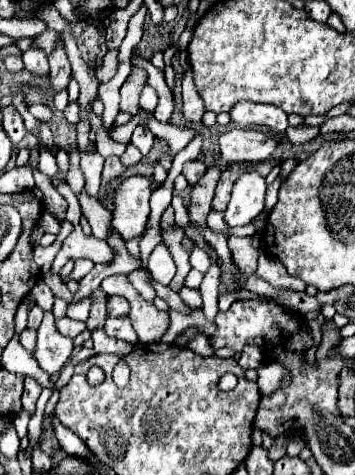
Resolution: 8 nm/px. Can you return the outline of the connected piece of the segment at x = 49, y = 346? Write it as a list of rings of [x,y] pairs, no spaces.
[[[45,313],[41,327],[37,329],[37,343],[33,357],[37,359],[39,367],[53,375],[63,369],[63,365],[69,361],[73,353],[73,339],[61,335],[55,327],[53,313]]]

